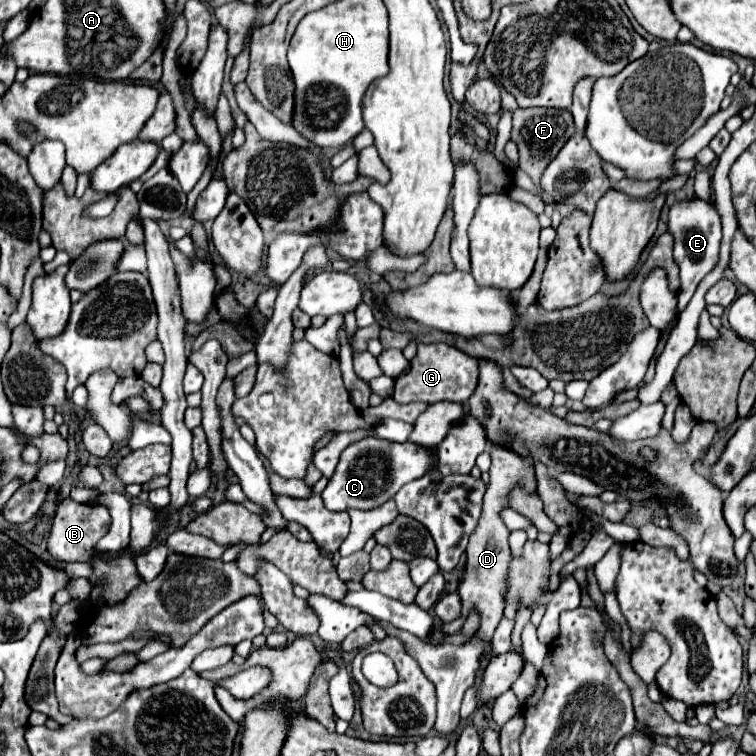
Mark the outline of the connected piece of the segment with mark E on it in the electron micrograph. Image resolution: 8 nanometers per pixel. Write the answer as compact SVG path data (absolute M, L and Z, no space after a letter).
M680 201L670 209L668 231L674 235L674 261L680 267L680 291L678 291L678 311L684 311L692 299L698 283L716 267L720 241L722 241L722 223L716 209L702 201Z

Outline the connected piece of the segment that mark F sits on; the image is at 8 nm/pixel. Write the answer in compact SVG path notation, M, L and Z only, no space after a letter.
M516 109L514 111L514 127L512 127L512 141L518 145L520 151L520 169L526 171L534 183L540 181L546 165L558 155L560 147L574 135L574 121L570 111L566 109Z

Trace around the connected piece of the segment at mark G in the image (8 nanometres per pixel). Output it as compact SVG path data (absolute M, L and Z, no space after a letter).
M448 343L420 345L418 355L412 359L410 371L396 379L394 401L398 401L398 403L412 403L412 401L466 403L470 399L470 395L474 393L476 383L478 383L478 359L466 355L464 351L460 351Z

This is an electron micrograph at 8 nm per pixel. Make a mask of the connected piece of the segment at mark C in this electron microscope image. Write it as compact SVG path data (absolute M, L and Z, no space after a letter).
M366 437L350 447L346 447L340 455L340 463L322 491L324 507L330 511L346 511L346 509L374 509L390 501L398 489L414 479L420 479L428 469L434 469L434 449L418 447L410 441L394 443L380 437Z

